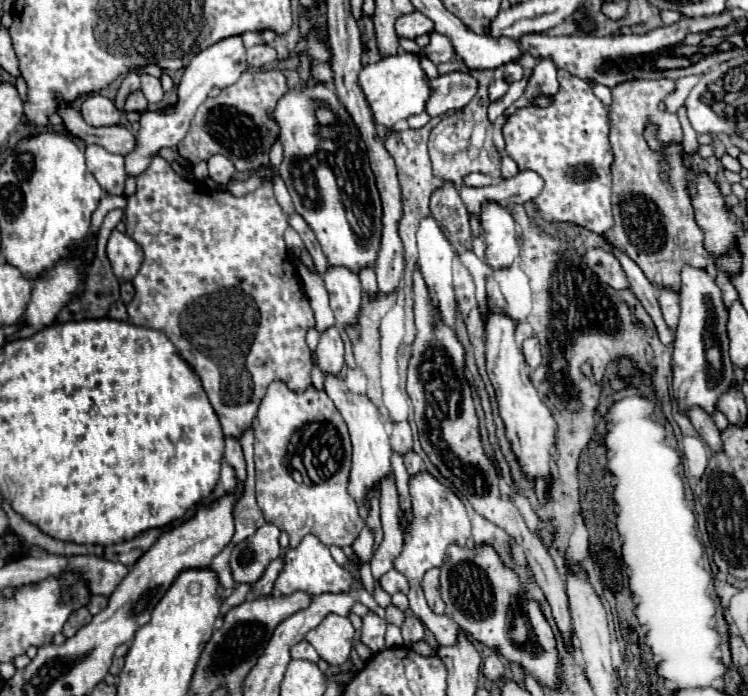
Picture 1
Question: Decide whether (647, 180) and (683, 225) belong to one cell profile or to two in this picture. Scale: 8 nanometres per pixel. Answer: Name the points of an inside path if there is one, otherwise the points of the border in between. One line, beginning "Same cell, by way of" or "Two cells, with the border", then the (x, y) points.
Same cell, by way of (667, 204)

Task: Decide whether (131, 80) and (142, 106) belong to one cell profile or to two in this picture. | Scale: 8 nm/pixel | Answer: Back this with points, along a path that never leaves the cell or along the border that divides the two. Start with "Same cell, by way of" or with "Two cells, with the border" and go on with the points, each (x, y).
Two cells, with the border (122, 111), (125, 102), (127, 101), (127, 98), (131, 94), (133, 94), (133, 92), (137, 92), (137, 90), (140, 89)

